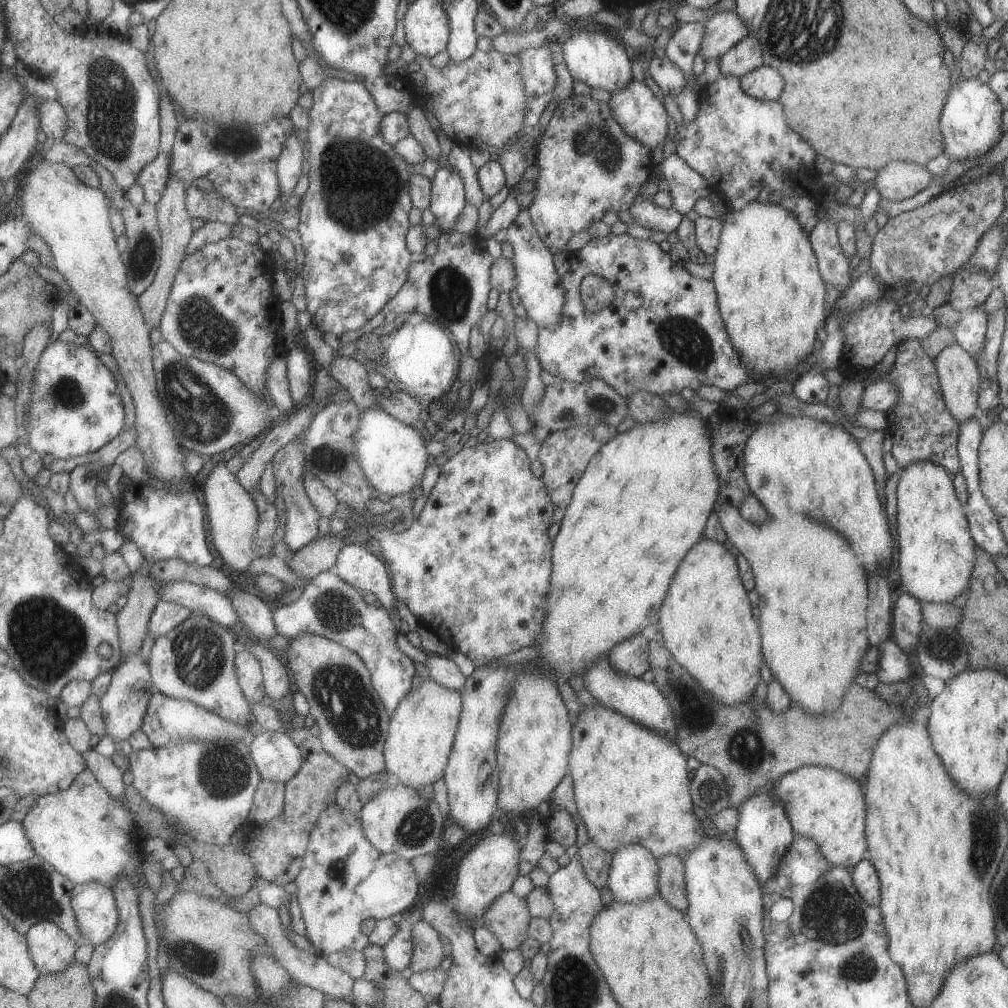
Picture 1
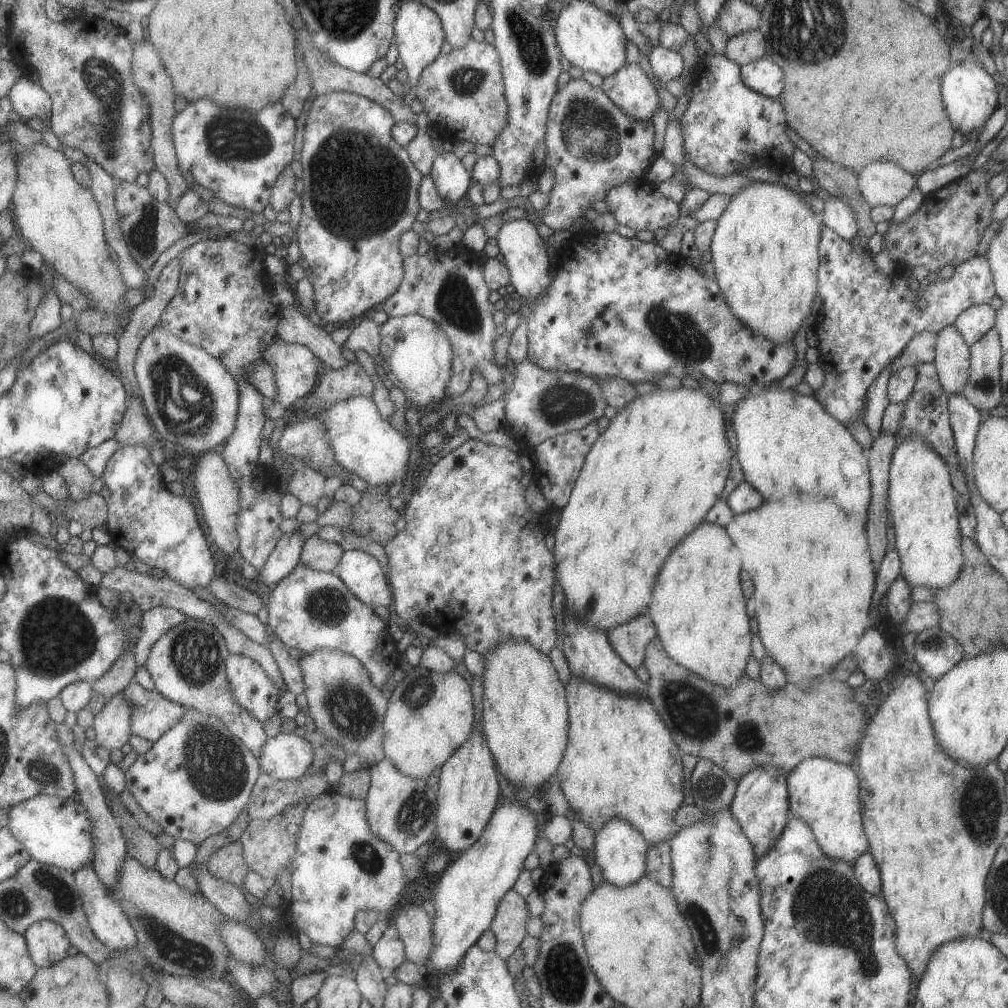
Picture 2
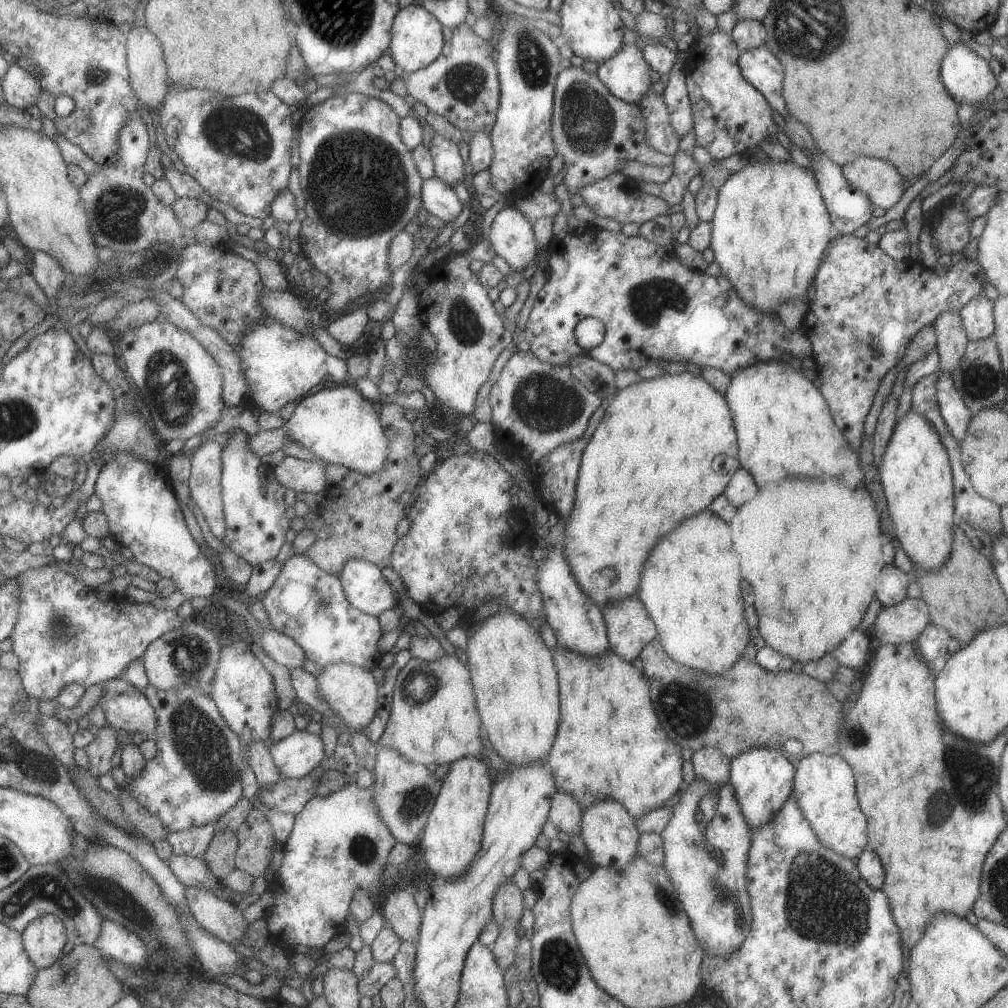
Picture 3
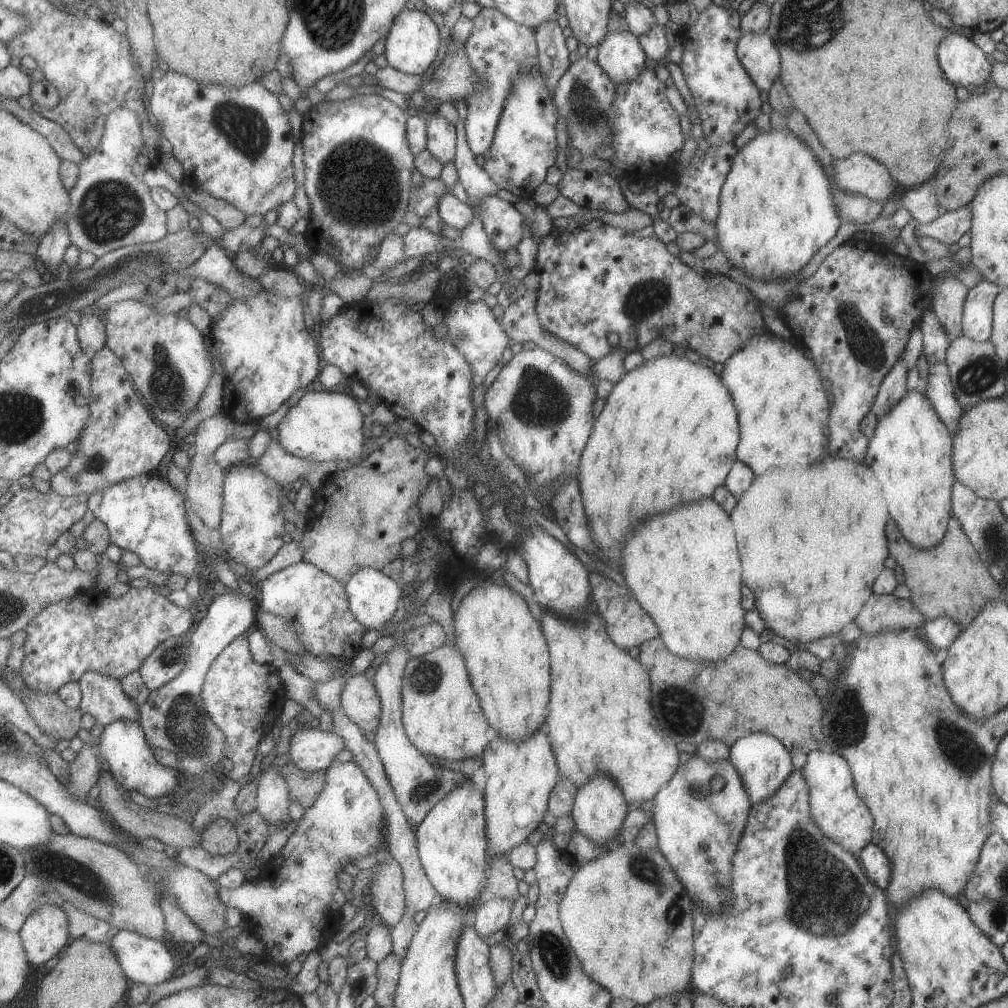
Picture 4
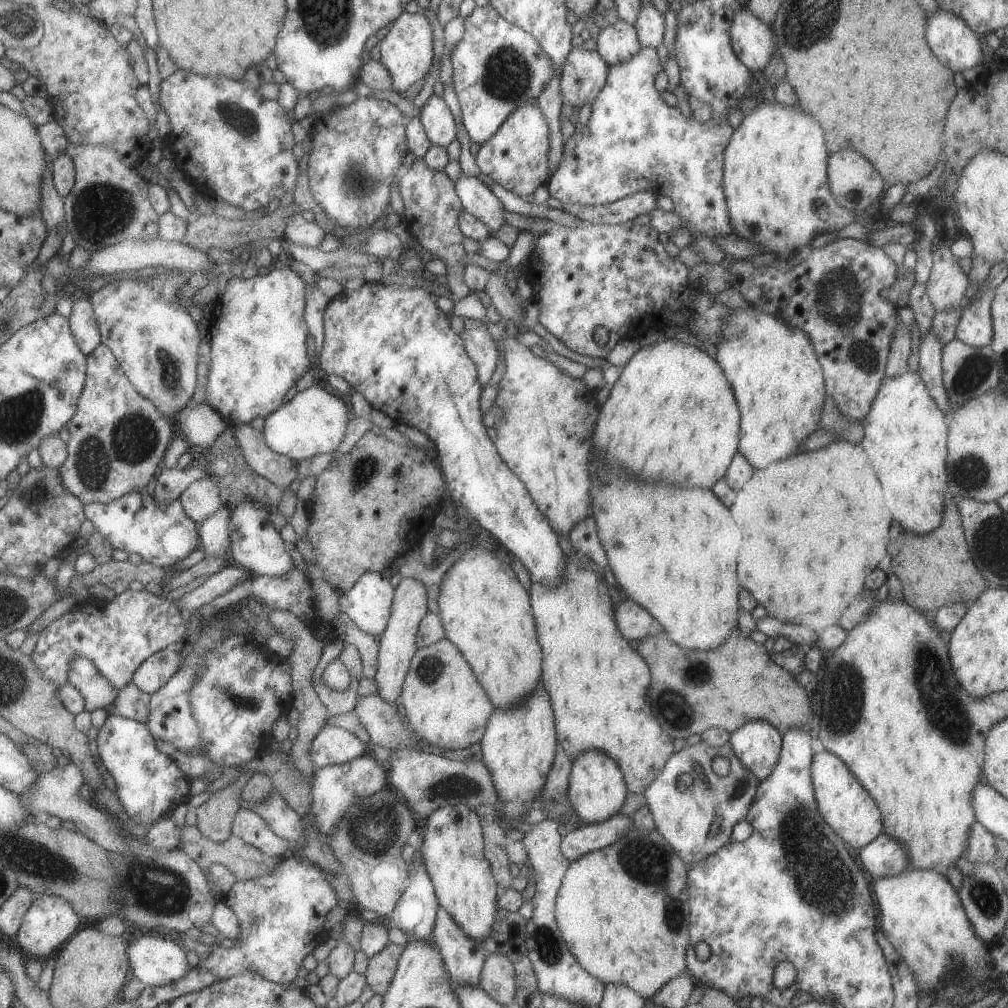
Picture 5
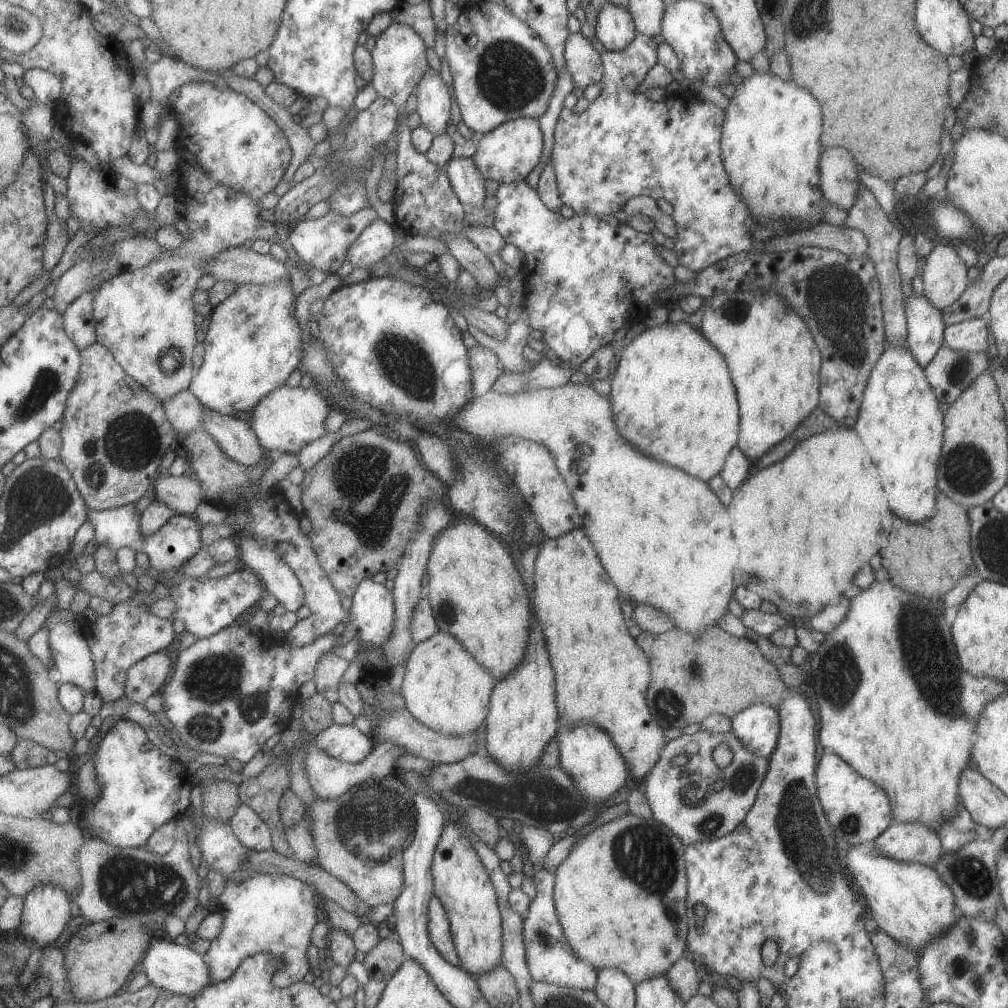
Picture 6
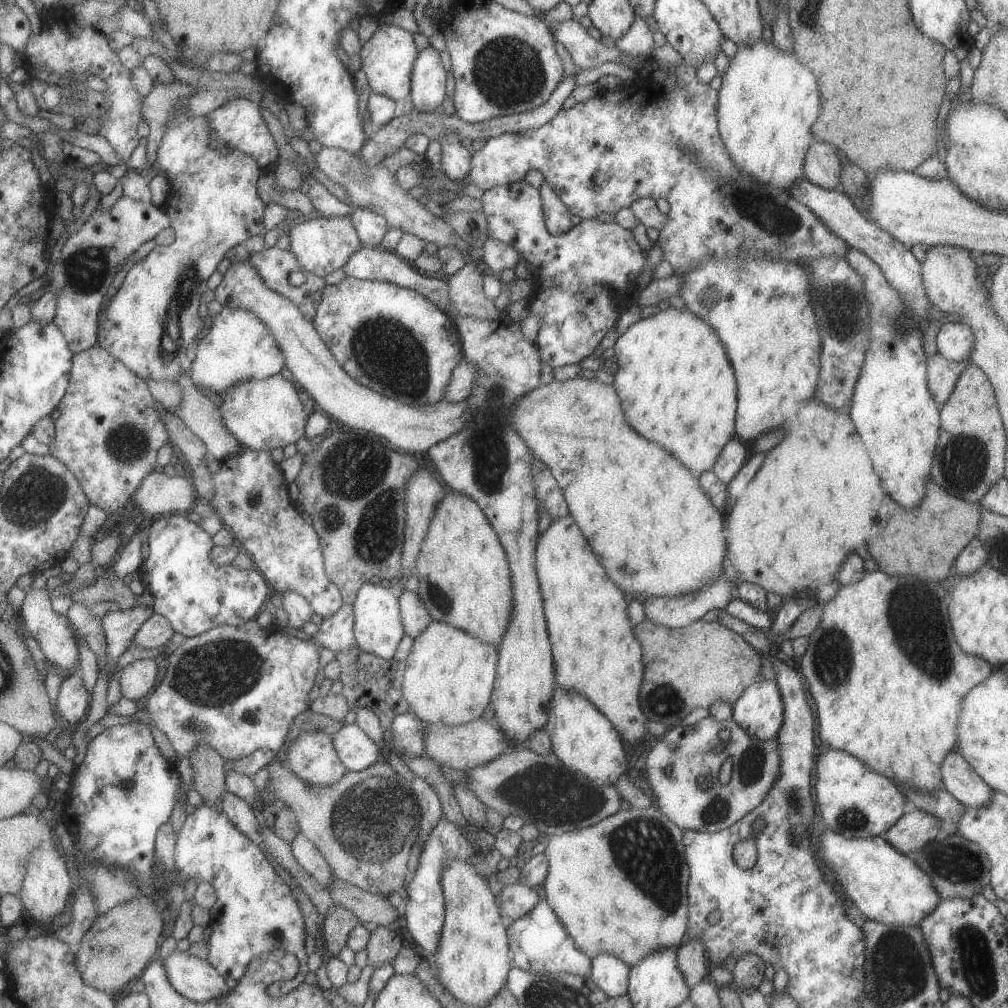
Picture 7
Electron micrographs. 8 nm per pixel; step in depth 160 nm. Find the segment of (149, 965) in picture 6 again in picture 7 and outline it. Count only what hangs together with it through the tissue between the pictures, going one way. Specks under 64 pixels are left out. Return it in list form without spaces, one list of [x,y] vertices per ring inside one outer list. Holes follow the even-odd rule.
[[[175,950],[164,960],[161,959],[161,962],[163,962],[165,977],[173,986],[173,990],[191,1002],[205,1004],[209,1000],[215,1000],[219,996],[227,996],[231,992],[231,983],[220,976],[217,970],[209,965],[209,962],[200,960],[197,956],[188,954],[187,951]]]

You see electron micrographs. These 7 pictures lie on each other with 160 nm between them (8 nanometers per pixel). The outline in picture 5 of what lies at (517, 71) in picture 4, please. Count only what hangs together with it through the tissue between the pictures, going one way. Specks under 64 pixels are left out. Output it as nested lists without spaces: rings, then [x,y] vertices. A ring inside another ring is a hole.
[[[487,5],[479,8],[478,6],[473,8],[473,12],[469,16],[463,18],[463,34],[460,40],[457,42],[455,46],[453,46],[450,53],[450,61],[451,61],[451,78],[453,80],[453,88],[455,92],[455,96],[457,98],[460,110],[461,110],[461,122],[464,127],[469,139],[475,144],[481,145],[483,142],[487,142],[497,130],[501,127],[501,124],[505,121],[505,118],[518,108],[518,106],[525,106],[525,104],[535,103],[537,98],[539,98],[539,94],[541,94],[541,90],[543,90],[543,86],[545,86],[545,82],[551,78],[551,64],[549,58],[545,55],[545,52],[539,47],[537,40],[528,34],[525,30],[519,28],[519,26],[510,24],[506,22],[497,12],[493,6]]]

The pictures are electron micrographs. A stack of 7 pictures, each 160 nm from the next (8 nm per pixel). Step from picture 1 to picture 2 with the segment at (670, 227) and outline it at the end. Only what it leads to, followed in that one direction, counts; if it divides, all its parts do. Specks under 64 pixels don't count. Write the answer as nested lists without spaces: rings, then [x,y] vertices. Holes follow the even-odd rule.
[[[623,183],[609,189],[604,200],[617,223],[636,231],[669,227],[679,216],[679,204],[661,196],[653,186]]]

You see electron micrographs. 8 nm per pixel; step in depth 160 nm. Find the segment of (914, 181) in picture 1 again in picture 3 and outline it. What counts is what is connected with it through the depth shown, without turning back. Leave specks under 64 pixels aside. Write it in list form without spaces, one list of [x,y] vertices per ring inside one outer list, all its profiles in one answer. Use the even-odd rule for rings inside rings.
[[[859,155],[856,160],[841,166],[842,177],[848,185],[861,190],[875,208],[887,211],[907,189],[907,182],[886,161]]]

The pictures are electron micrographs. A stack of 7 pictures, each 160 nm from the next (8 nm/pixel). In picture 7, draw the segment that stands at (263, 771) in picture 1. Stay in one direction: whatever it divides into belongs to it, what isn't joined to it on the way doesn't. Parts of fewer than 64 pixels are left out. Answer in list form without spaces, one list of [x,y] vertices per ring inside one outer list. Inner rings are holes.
[[[343,724],[331,735],[334,754],[347,771],[361,771],[382,759],[381,751],[357,724]]]

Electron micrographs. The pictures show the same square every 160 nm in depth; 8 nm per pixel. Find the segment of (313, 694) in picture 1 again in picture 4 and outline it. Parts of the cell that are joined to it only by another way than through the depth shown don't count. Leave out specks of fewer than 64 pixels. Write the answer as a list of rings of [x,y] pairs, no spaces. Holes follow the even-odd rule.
[[[364,674],[349,676],[339,694],[343,713],[363,732],[375,732],[381,715],[380,701],[373,684]]]

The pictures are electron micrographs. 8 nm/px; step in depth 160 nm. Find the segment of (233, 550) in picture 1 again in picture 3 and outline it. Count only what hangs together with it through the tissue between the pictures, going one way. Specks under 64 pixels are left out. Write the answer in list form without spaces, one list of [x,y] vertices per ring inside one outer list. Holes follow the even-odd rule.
[[[212,439],[195,448],[190,461],[188,483],[190,498],[199,508],[211,535],[219,540],[225,536],[220,477],[222,446]]]

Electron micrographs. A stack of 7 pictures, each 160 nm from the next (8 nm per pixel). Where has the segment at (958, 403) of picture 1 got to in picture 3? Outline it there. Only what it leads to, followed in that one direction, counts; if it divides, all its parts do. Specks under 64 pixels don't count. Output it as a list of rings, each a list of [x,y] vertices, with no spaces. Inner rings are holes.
[[[943,310],[932,326],[936,339],[934,348],[939,354],[939,369],[952,374],[957,362],[961,362],[968,342],[959,312]]]

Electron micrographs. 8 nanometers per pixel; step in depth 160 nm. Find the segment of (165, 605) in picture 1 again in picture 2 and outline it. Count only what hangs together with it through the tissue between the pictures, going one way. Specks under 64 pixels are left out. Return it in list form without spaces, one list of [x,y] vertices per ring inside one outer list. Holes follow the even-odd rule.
[[[156,606],[142,612],[137,638],[134,642],[134,661],[136,666],[143,665],[153,643],[170,628],[177,626],[187,617],[171,607]]]

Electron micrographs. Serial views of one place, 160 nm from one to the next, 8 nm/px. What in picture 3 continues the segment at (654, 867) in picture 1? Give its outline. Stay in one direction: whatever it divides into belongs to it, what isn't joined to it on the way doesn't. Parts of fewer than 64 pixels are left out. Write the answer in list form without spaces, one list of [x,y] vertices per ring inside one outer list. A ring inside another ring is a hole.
[[[601,798],[591,802],[589,808],[581,810],[580,838],[585,844],[589,860],[593,866],[623,870],[637,853],[639,832],[635,828],[634,818],[613,798]]]

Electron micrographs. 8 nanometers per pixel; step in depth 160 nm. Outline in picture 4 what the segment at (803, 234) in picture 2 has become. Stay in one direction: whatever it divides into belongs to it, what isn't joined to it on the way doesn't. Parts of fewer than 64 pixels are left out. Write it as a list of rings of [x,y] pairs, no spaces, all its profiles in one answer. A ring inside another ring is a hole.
[[[759,130],[742,148],[736,148],[731,169],[726,175],[719,196],[719,212],[715,220],[718,250],[733,267],[753,280],[779,282],[779,278],[798,278],[798,272],[814,253],[823,247],[843,223],[837,216],[831,182],[823,172],[809,146],[787,130]]]

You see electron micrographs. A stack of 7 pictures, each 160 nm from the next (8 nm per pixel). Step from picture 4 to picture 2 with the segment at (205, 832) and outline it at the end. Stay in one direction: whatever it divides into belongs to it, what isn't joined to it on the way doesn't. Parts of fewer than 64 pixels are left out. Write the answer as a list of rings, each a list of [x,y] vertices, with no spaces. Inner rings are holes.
[[[238,840],[218,848],[209,855],[205,868],[216,879],[231,883],[243,890],[242,880],[248,871],[248,866],[243,860],[241,845]]]

